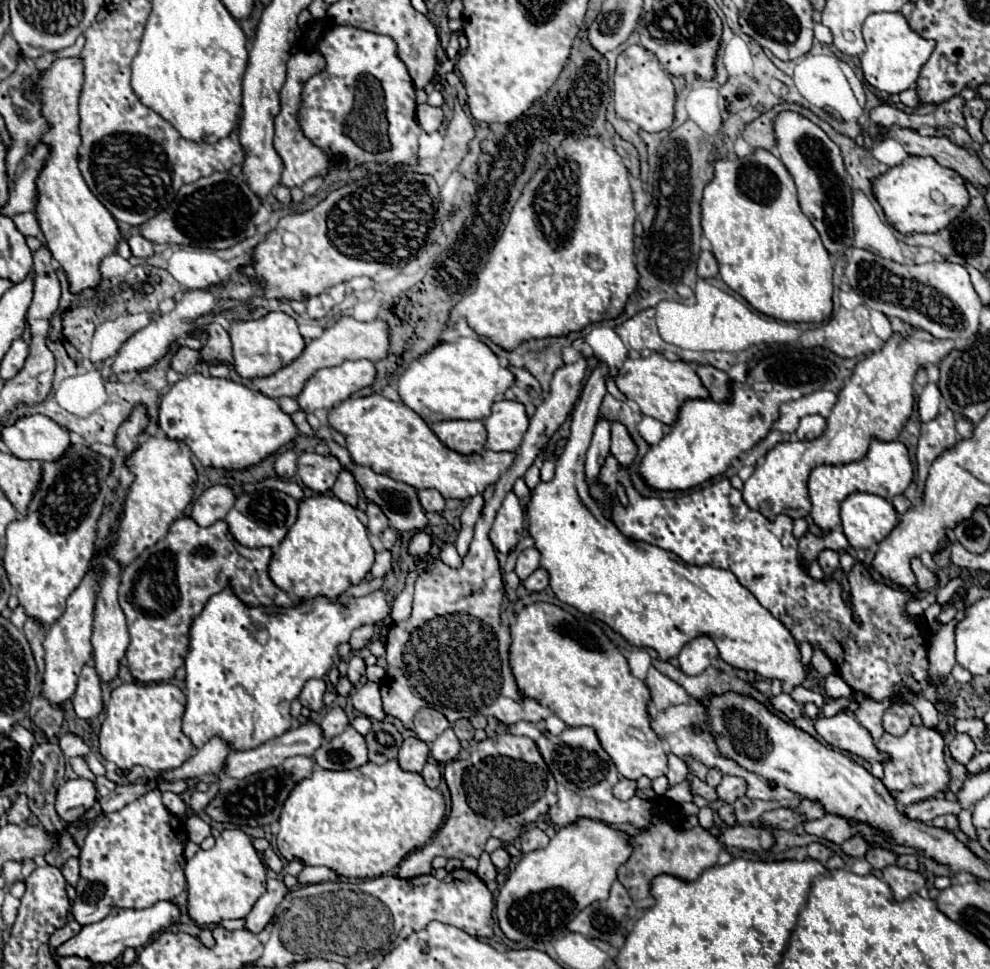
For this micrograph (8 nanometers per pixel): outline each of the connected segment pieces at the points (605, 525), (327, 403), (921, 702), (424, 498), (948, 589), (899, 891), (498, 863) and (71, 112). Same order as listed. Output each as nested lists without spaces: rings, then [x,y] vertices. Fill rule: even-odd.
[[[600,362],[586,380],[582,396],[572,412],[572,434],[562,456],[558,458],[556,476],[550,482],[540,482],[534,488],[532,498],[528,502],[530,536],[536,540],[536,548],[542,554],[540,564],[550,574],[550,588],[554,590],[556,598],[560,602],[578,608],[584,614],[604,620],[616,632],[620,632],[630,644],[640,648],[654,648],[662,660],[678,656],[678,652],[688,640],[696,638],[698,634],[706,634],[716,638],[720,658],[730,666],[758,672],[762,678],[768,680],[778,678],[782,682],[784,692],[792,692],[796,686],[802,686],[802,682],[808,678],[808,672],[802,666],[800,648],[794,636],[736,580],[736,576],[730,570],[684,564],[672,552],[666,552],[658,546],[650,546],[646,542],[632,540],[624,536],[612,522],[606,522],[602,518],[602,514],[596,508],[598,506],[596,502],[592,502],[594,510],[590,512],[586,504],[580,500],[580,496],[588,496],[588,484],[584,480],[584,456],[598,420],[600,402],[606,394],[604,386],[606,372],[608,366]]]
[[[370,360],[344,362],[336,368],[318,370],[304,386],[296,398],[304,412],[314,412],[318,408],[328,410],[350,398],[354,392],[374,384],[376,366]]]
[[[904,686],[900,688],[900,694],[902,694],[902,698],[904,698],[906,702],[910,702],[910,704],[916,708],[916,712],[922,716],[922,720],[924,720],[924,724],[926,724],[928,728],[934,728],[934,726],[938,724],[940,714],[938,714],[936,706],[934,706],[930,700],[918,698],[918,696],[912,696],[912,694],[906,694],[906,688],[904,688]]]
[[[420,490],[418,492],[420,502],[426,512],[442,512],[444,510],[444,498],[436,490]]]
[[[963,577],[953,578],[936,592],[936,602],[938,602],[938,604],[945,604],[951,598],[952,594],[954,594],[958,588],[962,586],[965,587],[965,584],[969,580],[970,579],[965,580]]]
[[[888,866],[882,870],[884,874],[884,880],[888,882],[888,886],[892,888],[894,892],[894,898],[898,902],[906,900],[910,894],[918,892],[922,886],[926,886],[926,880],[918,874],[918,872],[912,872],[912,870],[906,870],[906,868],[898,868],[898,866]]]
[[[498,848],[498,850],[494,850],[492,854],[490,854],[490,858],[492,858],[492,864],[498,868],[498,870],[506,870],[508,866],[510,866],[510,854],[504,850],[504,848]]]
[[[78,56],[60,58],[40,76],[40,100],[44,102],[42,114],[46,116],[50,130],[44,134],[44,142],[52,146],[50,158],[38,176],[38,224],[44,234],[46,246],[66,272],[70,292],[80,294],[86,288],[98,288],[102,282],[100,262],[116,252],[120,242],[120,230],[114,216],[100,204],[100,200],[84,184],[78,170],[78,96],[84,82],[84,64]]]

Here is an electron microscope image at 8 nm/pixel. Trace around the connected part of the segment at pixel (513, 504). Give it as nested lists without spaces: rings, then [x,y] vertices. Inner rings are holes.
[[[510,492],[504,498],[502,508],[496,514],[496,520],[490,530],[490,540],[496,550],[500,550],[502,554],[508,554],[510,550],[516,548],[518,540],[522,538],[522,530],[524,530],[522,504],[520,504],[518,496],[514,492]]]

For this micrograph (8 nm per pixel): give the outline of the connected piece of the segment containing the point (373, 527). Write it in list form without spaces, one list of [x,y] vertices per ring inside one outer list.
[[[368,502],[366,516],[368,516],[368,524],[366,524],[366,528],[368,528],[368,532],[370,532],[370,534],[380,536],[380,534],[388,528],[388,518],[382,514],[382,510],[380,510],[376,504]]]

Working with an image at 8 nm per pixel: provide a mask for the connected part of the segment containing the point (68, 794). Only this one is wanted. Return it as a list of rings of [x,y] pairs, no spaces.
[[[86,778],[66,780],[56,794],[56,812],[64,822],[78,820],[96,802],[94,782]]]

